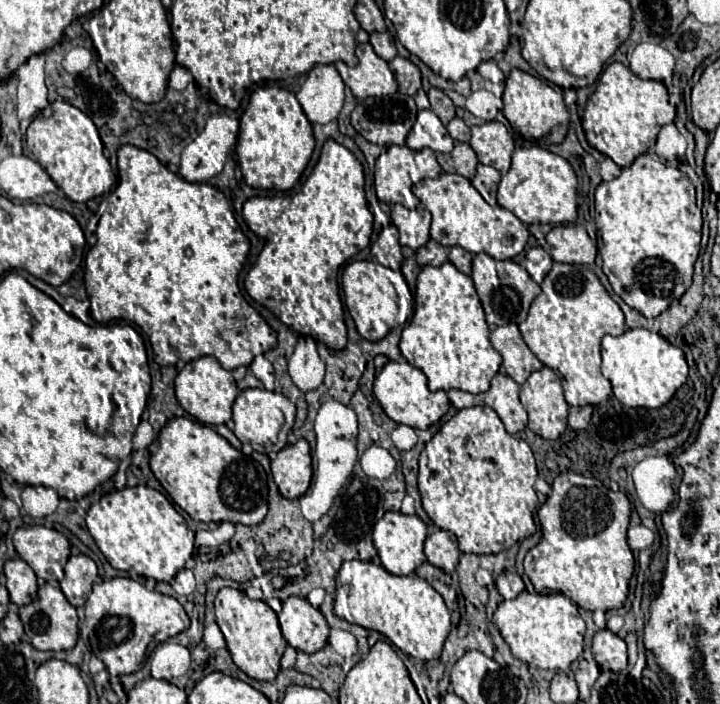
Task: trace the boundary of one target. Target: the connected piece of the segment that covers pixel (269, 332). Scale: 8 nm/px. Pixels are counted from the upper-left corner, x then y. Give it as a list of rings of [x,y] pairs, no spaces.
[[[133,145],[121,147],[117,151],[117,157],[119,157],[119,163],[117,163],[119,183],[117,183],[117,187],[111,193],[104,197],[99,205],[97,213],[100,219],[97,225],[97,231],[95,231],[97,243],[89,249],[87,259],[85,259],[84,286],[87,289],[89,301],[91,301],[91,317],[95,321],[99,321],[99,323],[109,323],[109,321],[121,319],[123,323],[135,323],[135,325],[139,325],[141,331],[149,337],[151,347],[153,347],[153,353],[155,353],[155,359],[157,359],[157,363],[161,367],[177,365],[179,361],[187,363],[187,361],[193,361],[193,359],[211,355],[211,357],[215,357],[221,363],[221,367],[225,367],[227,371],[233,371],[235,367],[241,367],[241,365],[247,367],[253,361],[253,357],[257,357],[257,355],[267,353],[269,349],[273,349],[277,345],[275,331],[243,299],[243,295],[239,291],[237,277],[239,277],[239,271],[243,269],[243,263],[247,259],[249,241],[243,235],[243,231],[239,229],[239,225],[237,225],[237,221],[233,217],[233,209],[231,209],[229,201],[225,199],[225,195],[217,187],[211,187],[207,183],[189,183],[189,181],[181,179],[179,175],[171,173],[165,165],[161,165],[155,155],[151,155],[149,151],[143,151],[143,149],[137,149]]]

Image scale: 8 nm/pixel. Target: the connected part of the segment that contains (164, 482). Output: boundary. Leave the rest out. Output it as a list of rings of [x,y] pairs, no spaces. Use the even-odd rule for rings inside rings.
[[[185,417],[167,423],[157,441],[157,451],[149,461],[151,471],[173,503],[191,519],[243,525],[257,525],[263,521],[267,513],[267,475],[255,459],[245,457],[207,425]]]

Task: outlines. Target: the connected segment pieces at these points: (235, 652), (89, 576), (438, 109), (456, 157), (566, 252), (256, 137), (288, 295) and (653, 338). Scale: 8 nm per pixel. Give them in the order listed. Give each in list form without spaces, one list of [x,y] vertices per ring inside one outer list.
[[[225,587],[215,597],[215,615],[217,615],[217,625],[225,635],[233,663],[253,679],[263,679],[263,681],[275,679],[279,671],[279,661],[287,647],[275,611],[265,601],[253,601],[243,591]]]
[[[71,555],[65,565],[65,579],[61,581],[61,591],[73,607],[83,607],[91,591],[93,579],[97,577],[97,565],[87,555]]]
[[[431,87],[427,95],[429,95],[429,101],[431,101],[431,109],[441,119],[443,125],[447,125],[451,119],[455,119],[455,105],[453,105],[453,101],[441,89]]]
[[[455,143],[455,149],[445,155],[437,155],[437,161],[445,173],[457,173],[465,179],[473,179],[477,167],[477,155],[469,143]]]
[[[581,225],[553,227],[547,233],[547,243],[551,247],[551,257],[559,263],[591,265],[597,255],[597,247]]]
[[[257,87],[251,93],[249,105],[239,119],[237,139],[239,167],[247,185],[255,189],[291,191],[299,183],[313,147],[313,127],[301,111],[295,93],[279,87]]]
[[[329,139],[323,145],[319,163],[315,165],[313,173],[305,181],[305,185],[287,197],[251,197],[243,205],[243,219],[247,227],[265,239],[265,247],[259,253],[255,265],[245,277],[245,291],[253,301],[267,307],[275,313],[275,317],[285,323],[291,331],[299,335],[309,335],[315,341],[321,341],[327,345],[327,349],[337,351],[337,347],[345,347],[345,313],[343,303],[339,297],[339,285],[337,285],[337,273],[345,259],[355,257],[361,249],[369,245],[371,231],[373,231],[373,213],[367,207],[365,201],[365,179],[363,179],[363,167],[355,159],[351,151],[347,151],[343,145]]]
[[[627,329],[619,337],[605,335],[601,355],[601,373],[611,381],[613,395],[625,407],[659,409],[687,379],[685,353],[649,329]]]

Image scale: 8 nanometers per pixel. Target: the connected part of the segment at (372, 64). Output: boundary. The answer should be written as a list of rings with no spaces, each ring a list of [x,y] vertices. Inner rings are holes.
[[[369,43],[357,45],[355,55],[359,63],[355,67],[347,67],[345,63],[337,61],[335,67],[345,81],[345,85],[353,91],[357,99],[367,99],[367,97],[381,97],[381,95],[391,95],[397,91],[397,81],[387,65]]]

